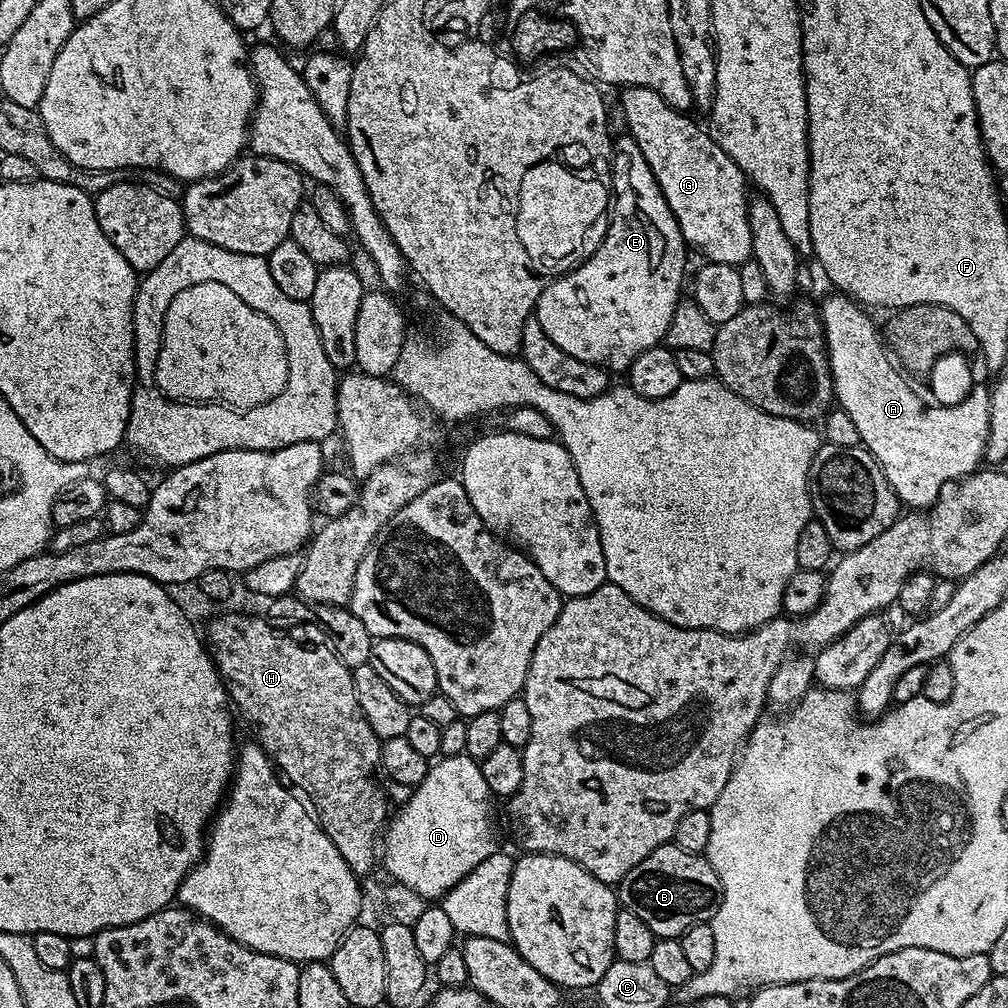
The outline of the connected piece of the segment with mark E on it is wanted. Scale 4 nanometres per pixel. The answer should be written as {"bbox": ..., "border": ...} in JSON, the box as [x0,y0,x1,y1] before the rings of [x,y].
{"bbox":[534,135,686,373],"border":[[[617,135],[614,152],[610,161],[614,203],[608,233],[591,256],[544,287],[534,318],[546,330],[550,342],[566,350],[566,354],[581,362],[607,365],[613,373],[623,373],[638,354],[663,341],[670,318],[682,299],[680,287],[686,284],[686,245],[678,222],[632,137]]]}

